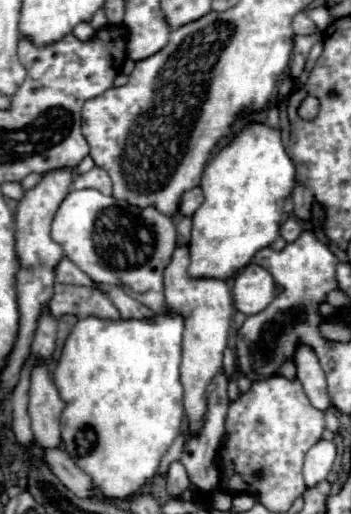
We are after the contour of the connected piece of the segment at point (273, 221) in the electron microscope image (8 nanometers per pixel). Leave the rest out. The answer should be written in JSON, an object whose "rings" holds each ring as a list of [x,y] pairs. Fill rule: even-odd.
{"rings":[[[262,122],[246,124],[204,168],[202,206],[192,216],[190,276],[228,280],[254,254],[270,246],[280,232],[284,202],[292,194],[296,168],[282,144],[280,128]]]}

